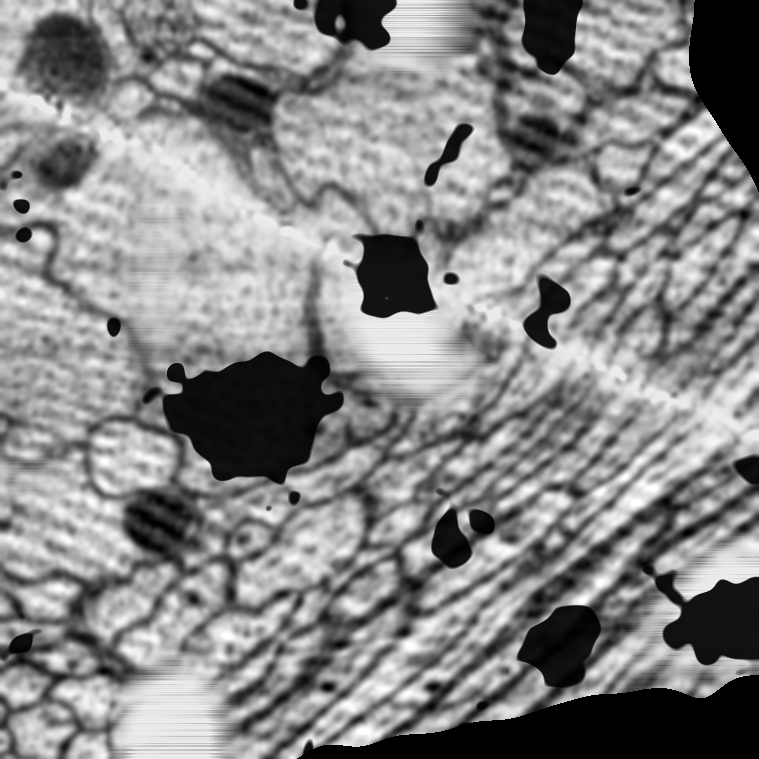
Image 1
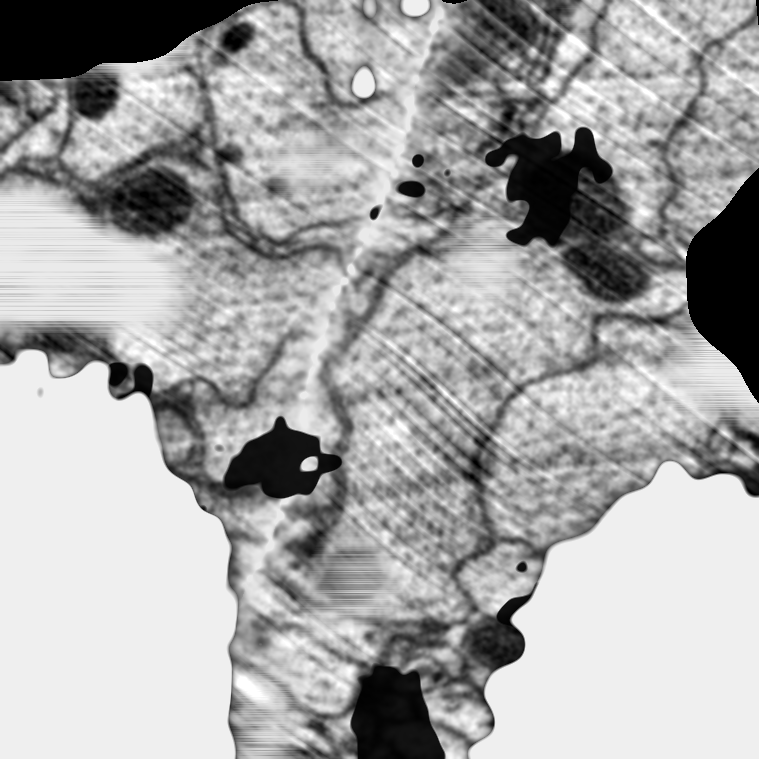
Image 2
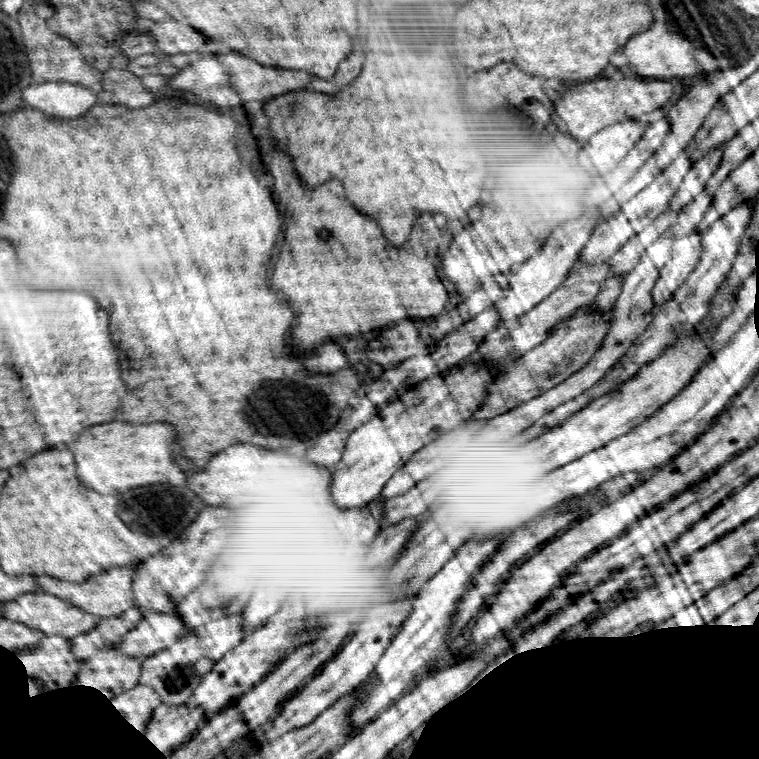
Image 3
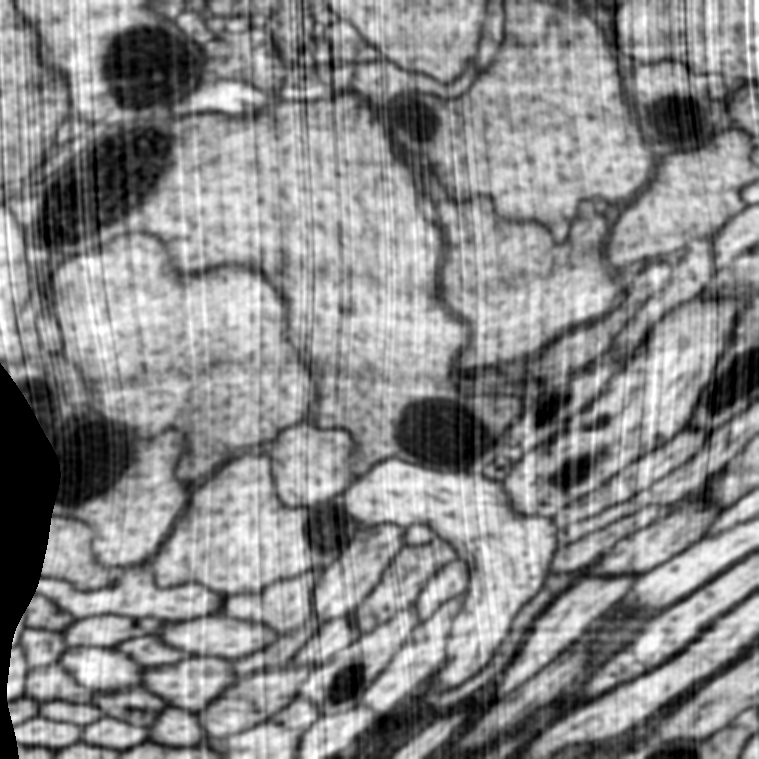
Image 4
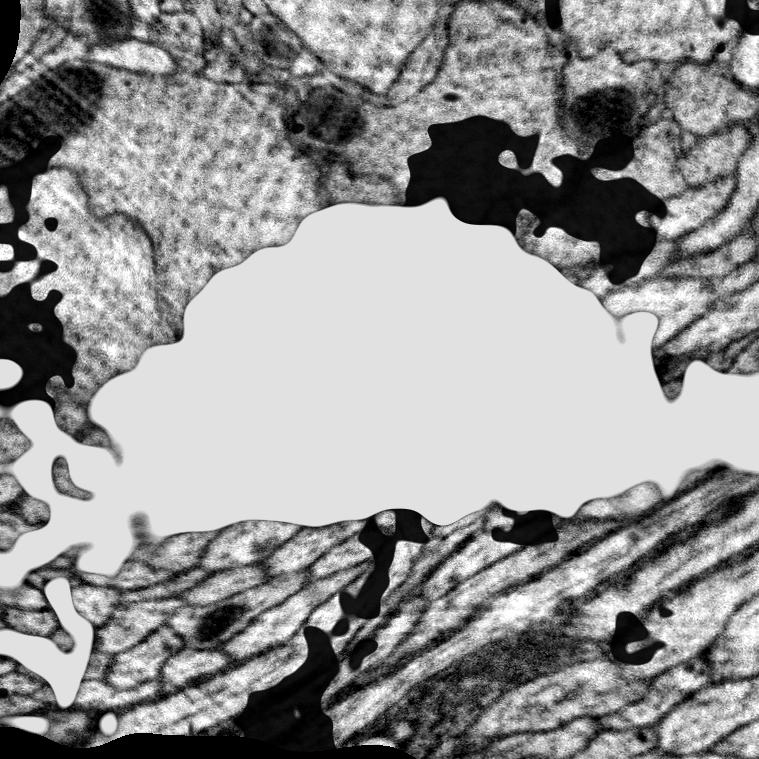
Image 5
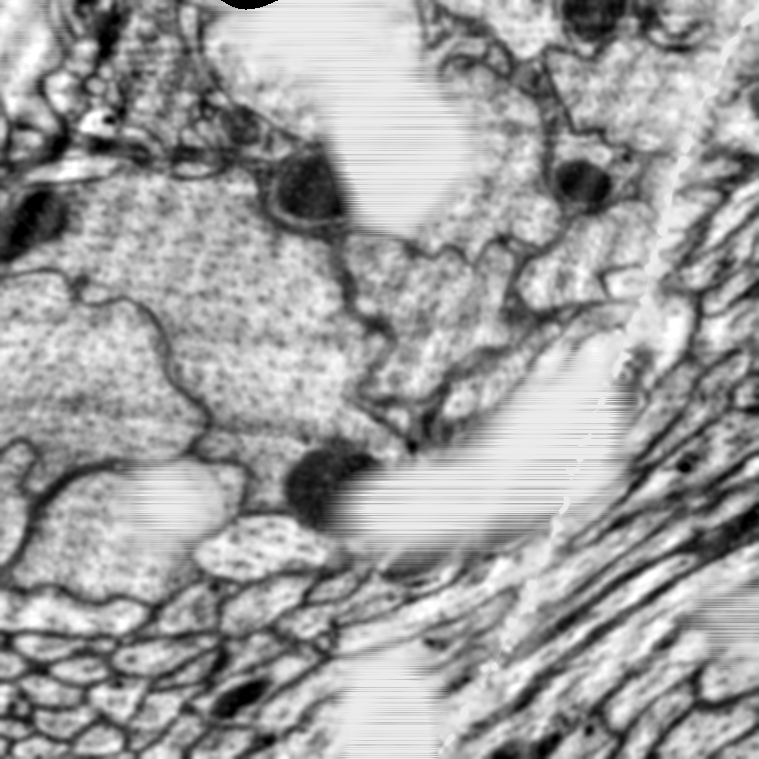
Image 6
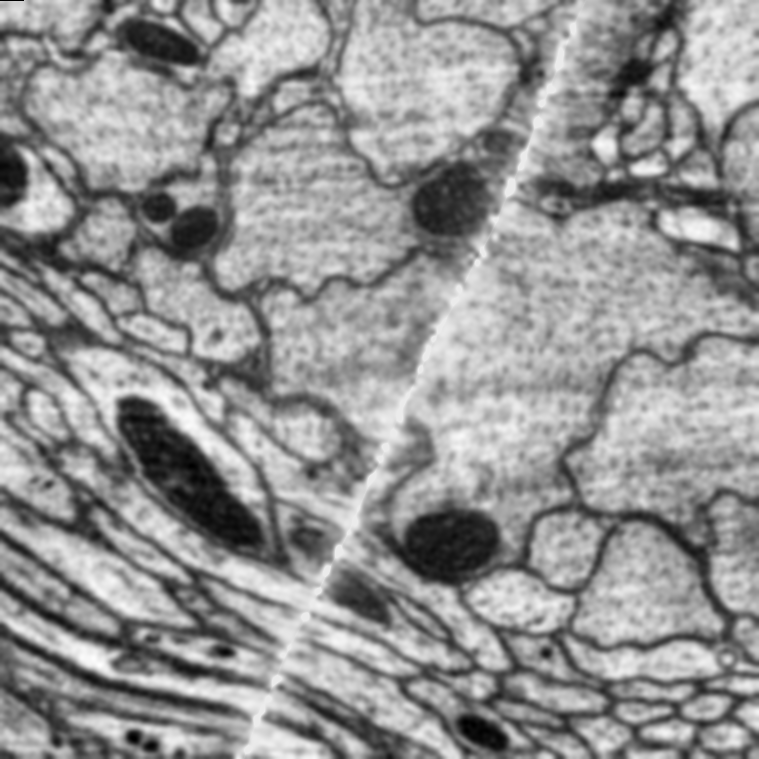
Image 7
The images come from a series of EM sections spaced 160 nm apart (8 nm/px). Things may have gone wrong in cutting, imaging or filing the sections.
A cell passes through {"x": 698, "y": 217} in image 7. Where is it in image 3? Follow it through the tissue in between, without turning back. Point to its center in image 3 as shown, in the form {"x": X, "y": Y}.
{"x": 63, "y": 99}

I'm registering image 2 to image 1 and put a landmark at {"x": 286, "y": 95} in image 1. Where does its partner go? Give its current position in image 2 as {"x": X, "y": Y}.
{"x": 308, "y": 262}

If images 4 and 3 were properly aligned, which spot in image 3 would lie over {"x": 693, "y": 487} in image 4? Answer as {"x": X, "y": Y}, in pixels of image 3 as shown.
{"x": 528, "y": 438}

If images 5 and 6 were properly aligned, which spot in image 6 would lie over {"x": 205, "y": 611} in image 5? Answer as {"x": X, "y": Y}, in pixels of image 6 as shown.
{"x": 195, "y": 705}

